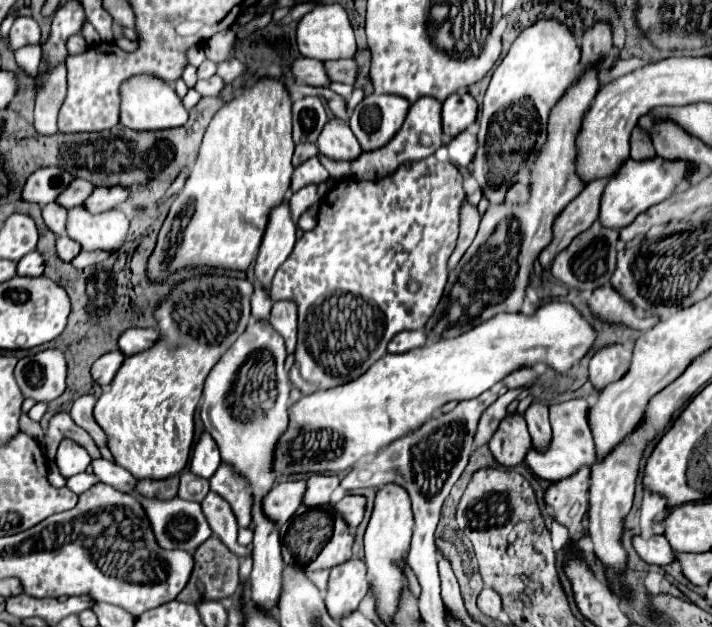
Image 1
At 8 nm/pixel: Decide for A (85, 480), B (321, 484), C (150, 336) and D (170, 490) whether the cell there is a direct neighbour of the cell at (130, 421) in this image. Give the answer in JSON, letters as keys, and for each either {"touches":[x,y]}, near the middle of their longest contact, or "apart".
{"A":"apart","B":"apart","C":{"touches":[148,348]},"D":{"touches":[158,479]}}

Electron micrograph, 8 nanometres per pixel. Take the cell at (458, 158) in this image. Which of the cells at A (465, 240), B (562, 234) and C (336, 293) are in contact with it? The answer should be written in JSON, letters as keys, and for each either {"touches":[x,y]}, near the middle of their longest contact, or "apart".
{"A":"apart","B":"apart","C":{"touches":[456,165]}}

